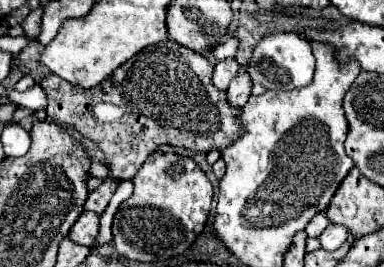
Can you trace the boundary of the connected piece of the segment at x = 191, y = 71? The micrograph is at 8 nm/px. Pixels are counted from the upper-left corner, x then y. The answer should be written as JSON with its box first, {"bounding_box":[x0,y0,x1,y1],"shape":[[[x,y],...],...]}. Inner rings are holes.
{"bounding_box":[41,39,237,179],"shape":[[[165,39],[141,49],[93,89],[73,87],[59,75],[43,77],[41,87],[47,93],[47,119],[71,125],[91,139],[103,151],[107,169],[115,179],[133,179],[159,145],[209,151],[223,149],[237,139],[237,109],[233,111],[225,101],[225,93],[215,89],[211,75],[213,67],[203,55],[185,49],[173,39]],[[97,103],[121,105],[123,117],[113,123],[97,123],[91,115]]]}

